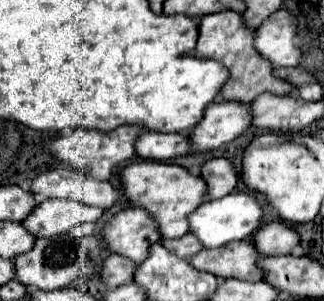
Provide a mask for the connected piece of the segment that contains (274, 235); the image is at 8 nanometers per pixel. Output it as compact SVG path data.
M272 221L268 225L262 225L254 233L252 241L254 249L260 255L286 255L300 243L300 235L292 227L280 221Z

